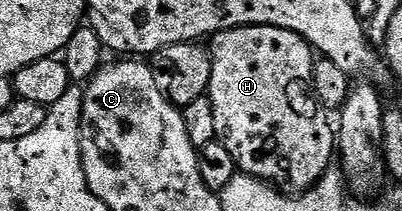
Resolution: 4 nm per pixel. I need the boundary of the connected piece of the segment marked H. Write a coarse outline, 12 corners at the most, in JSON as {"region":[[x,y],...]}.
{"region":[[291,31],[209,44],[214,137],[239,172],[317,187],[336,131]]}

